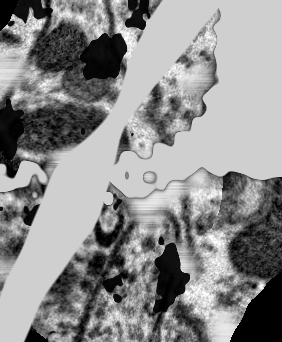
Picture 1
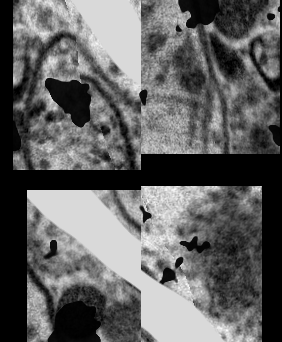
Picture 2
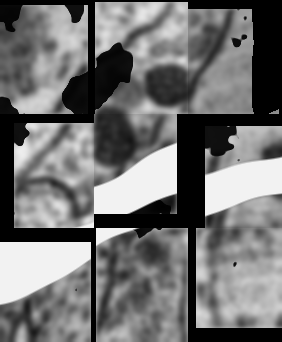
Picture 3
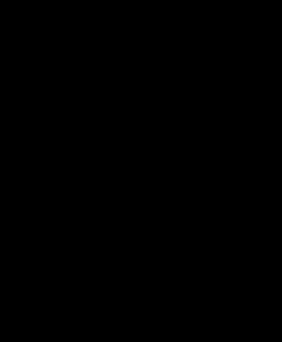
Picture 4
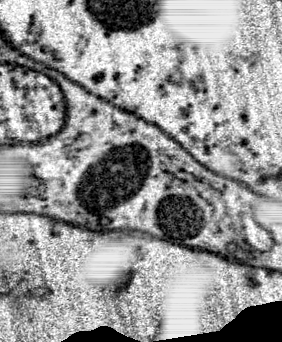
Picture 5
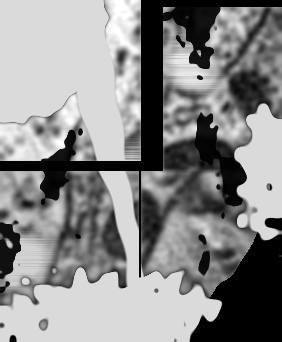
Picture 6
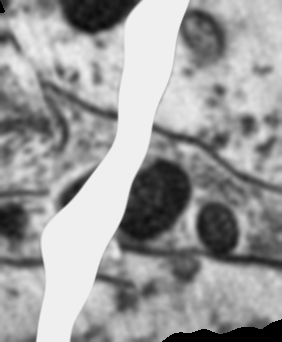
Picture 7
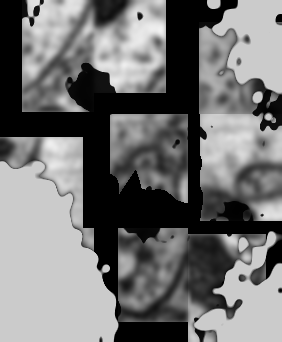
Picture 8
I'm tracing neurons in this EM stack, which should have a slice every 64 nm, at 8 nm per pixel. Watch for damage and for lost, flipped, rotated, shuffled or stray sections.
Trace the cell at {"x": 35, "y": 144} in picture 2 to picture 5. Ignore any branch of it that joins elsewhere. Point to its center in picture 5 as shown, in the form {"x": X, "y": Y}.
{"x": 7, "y": 105}

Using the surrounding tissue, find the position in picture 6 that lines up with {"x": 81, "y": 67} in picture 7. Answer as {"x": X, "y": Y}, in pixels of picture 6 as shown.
{"x": 123, "y": 36}

